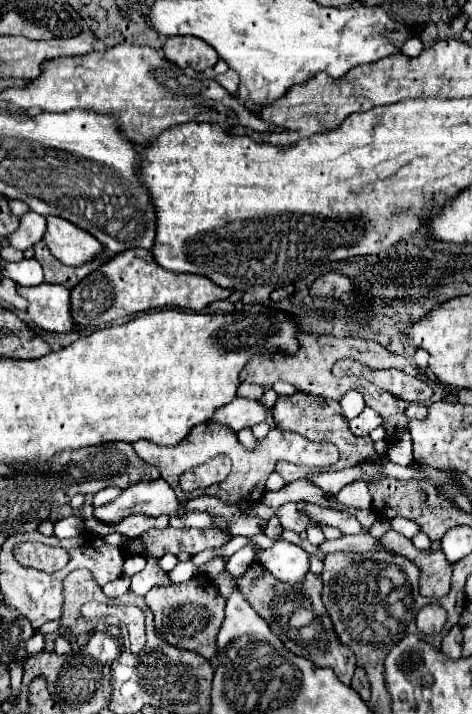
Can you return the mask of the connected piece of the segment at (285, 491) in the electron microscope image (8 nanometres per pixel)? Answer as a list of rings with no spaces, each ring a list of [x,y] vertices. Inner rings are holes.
[[[308,480],[290,482],[290,484],[286,484],[282,490],[278,490],[278,492],[266,492],[264,498],[262,498],[262,502],[264,502],[266,506],[272,506],[272,508],[280,508],[280,506],[286,504],[286,502],[310,502],[310,504],[320,504],[320,506],[324,506],[324,508],[348,510],[348,512],[352,512],[352,514],[358,514],[358,520],[364,524],[366,530],[372,526],[372,518],[364,518],[364,514],[360,514],[360,512],[354,510],[354,508],[348,508],[348,506],[342,508],[342,504],[334,502],[332,498],[328,500],[328,496],[326,496],[318,486],[314,486],[314,484],[308,482]]]

